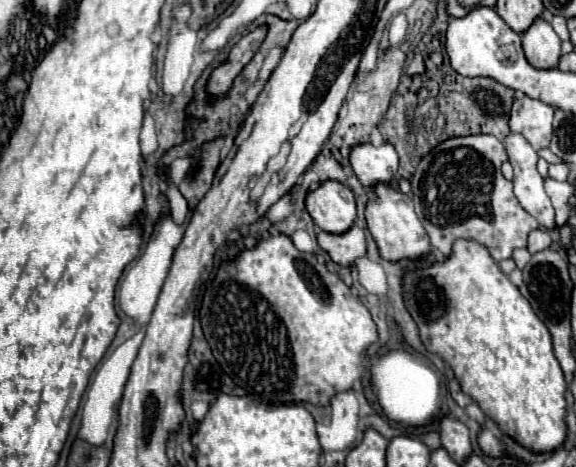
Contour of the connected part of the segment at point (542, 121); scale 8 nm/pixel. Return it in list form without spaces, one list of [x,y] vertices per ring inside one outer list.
[[[517,93],[509,119],[511,133],[521,133],[533,145],[533,149],[539,151],[543,147],[549,147],[553,131],[551,121],[553,121],[551,105]]]

